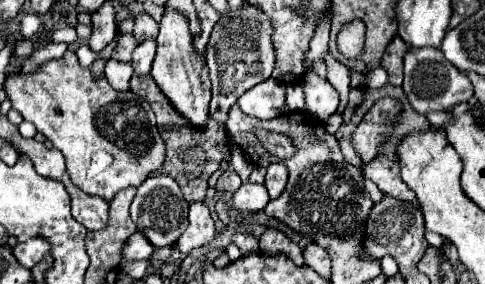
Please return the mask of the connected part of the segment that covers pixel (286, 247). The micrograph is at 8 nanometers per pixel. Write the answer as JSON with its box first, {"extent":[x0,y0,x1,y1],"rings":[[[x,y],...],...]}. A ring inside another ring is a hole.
{"extent":[260,230,304,266],"rings":[[[266,230],[260,238],[260,250],[266,256],[276,256],[276,254],[284,254],[288,256],[296,266],[304,266],[304,256],[302,250],[286,238],[286,234],[278,232],[278,230]]]}

